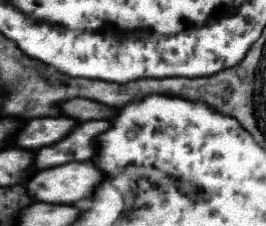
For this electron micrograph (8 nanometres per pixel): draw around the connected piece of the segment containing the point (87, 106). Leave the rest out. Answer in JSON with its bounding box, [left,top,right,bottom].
[61,98,117,122]

